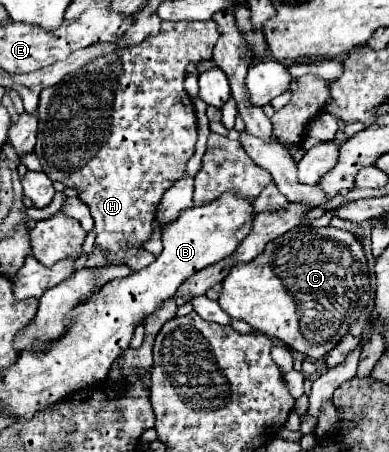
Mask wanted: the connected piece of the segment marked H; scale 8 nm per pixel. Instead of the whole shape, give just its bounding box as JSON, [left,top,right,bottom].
[36,20,220,272]

